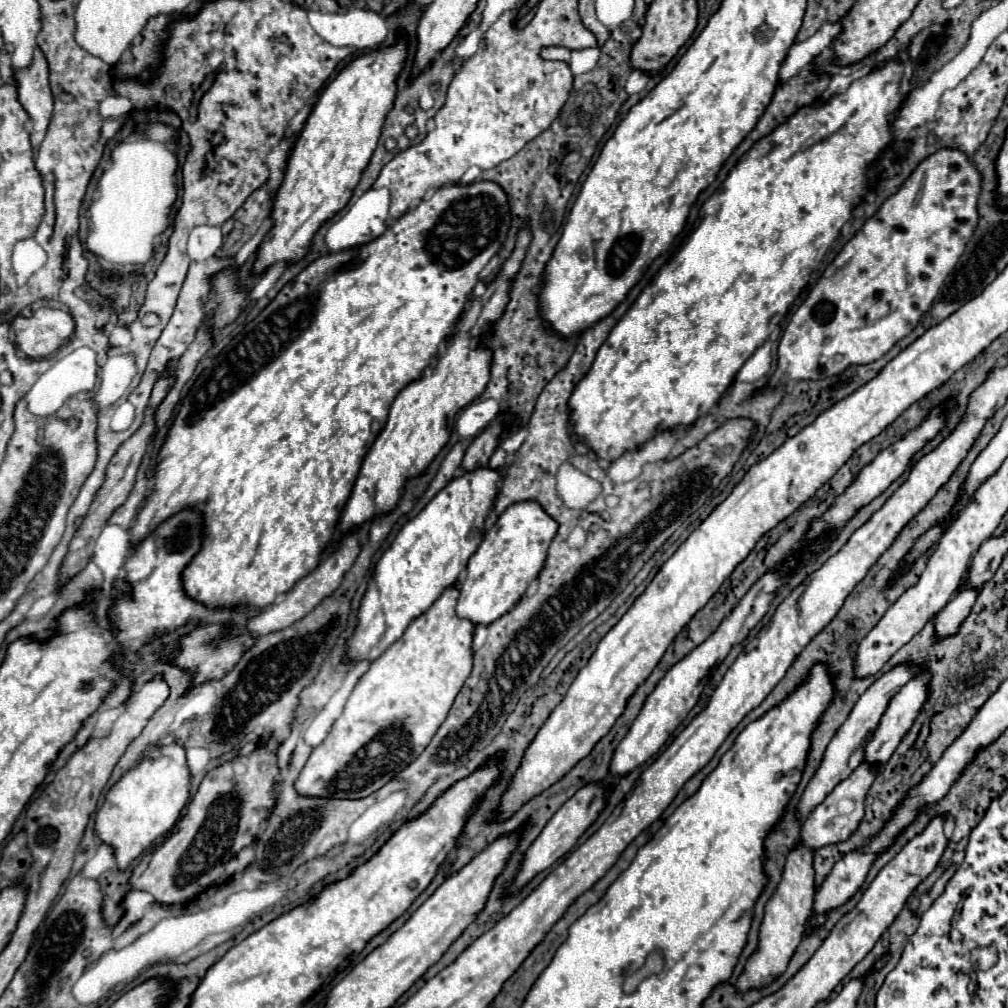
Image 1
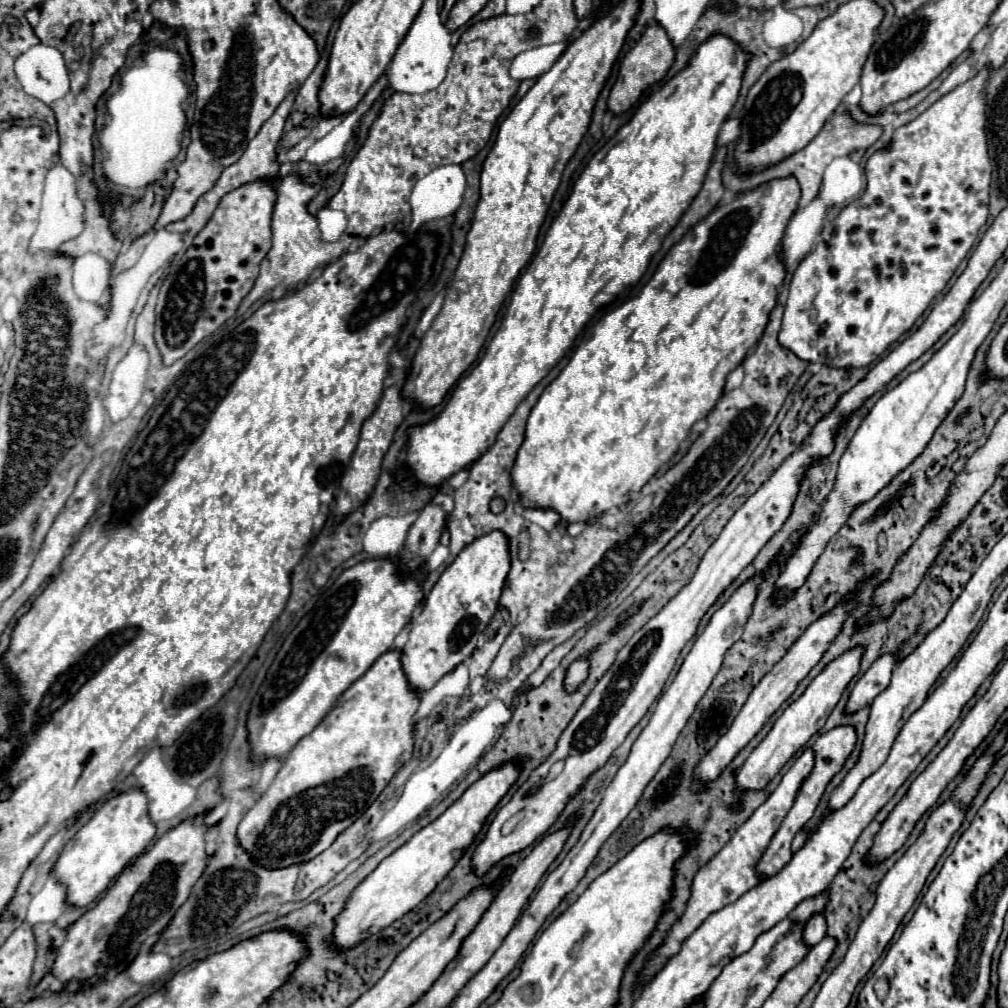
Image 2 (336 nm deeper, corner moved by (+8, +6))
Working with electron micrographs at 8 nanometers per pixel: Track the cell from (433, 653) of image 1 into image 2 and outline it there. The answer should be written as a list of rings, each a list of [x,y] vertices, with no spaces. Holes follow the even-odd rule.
[[[387,651],[337,699],[329,715],[293,747],[289,757],[283,759],[275,781],[239,823],[235,833],[239,845],[243,845],[243,849],[251,853],[251,859],[265,869],[283,869],[297,863],[307,863],[329,849],[337,835],[361,817],[361,813],[387,787],[393,775],[411,759],[411,717],[417,707],[419,695],[407,685],[407,677],[401,669],[401,653]]]

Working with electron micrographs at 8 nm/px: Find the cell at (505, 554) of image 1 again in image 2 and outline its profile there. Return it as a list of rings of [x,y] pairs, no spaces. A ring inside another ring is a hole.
[[[491,531],[467,545],[443,571],[429,591],[423,611],[415,619],[409,641],[401,651],[401,665],[413,691],[419,695],[429,691],[439,679],[471,657],[479,635],[497,609],[509,565],[509,541],[505,533]]]

